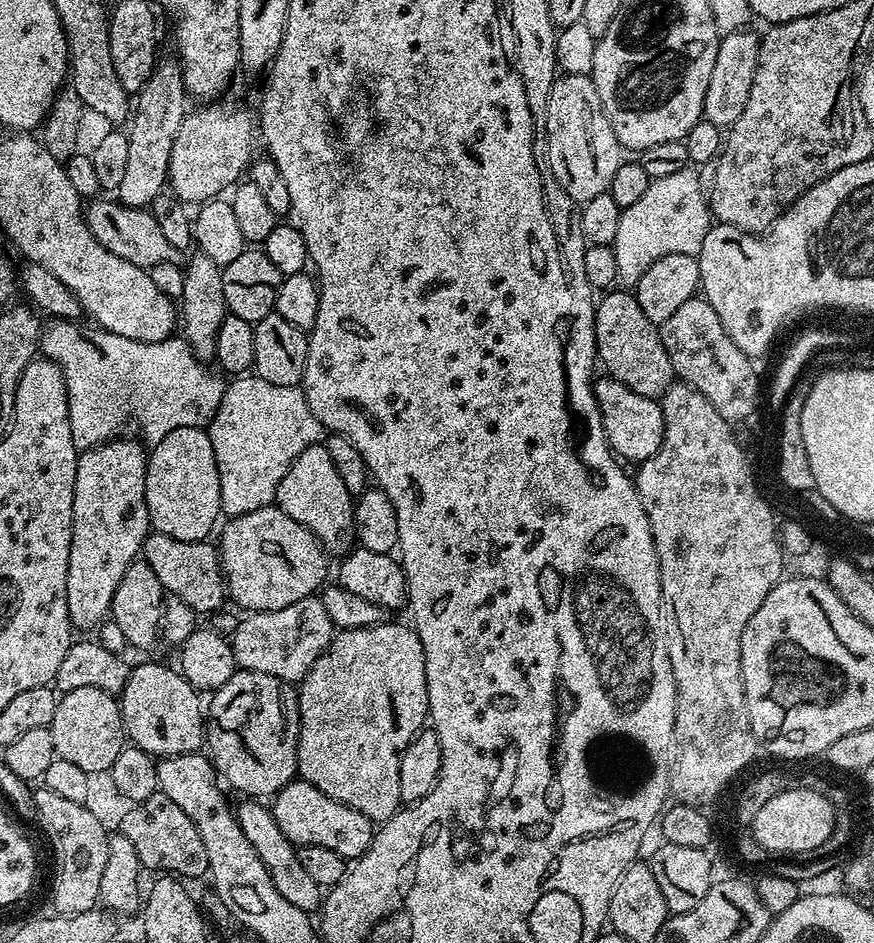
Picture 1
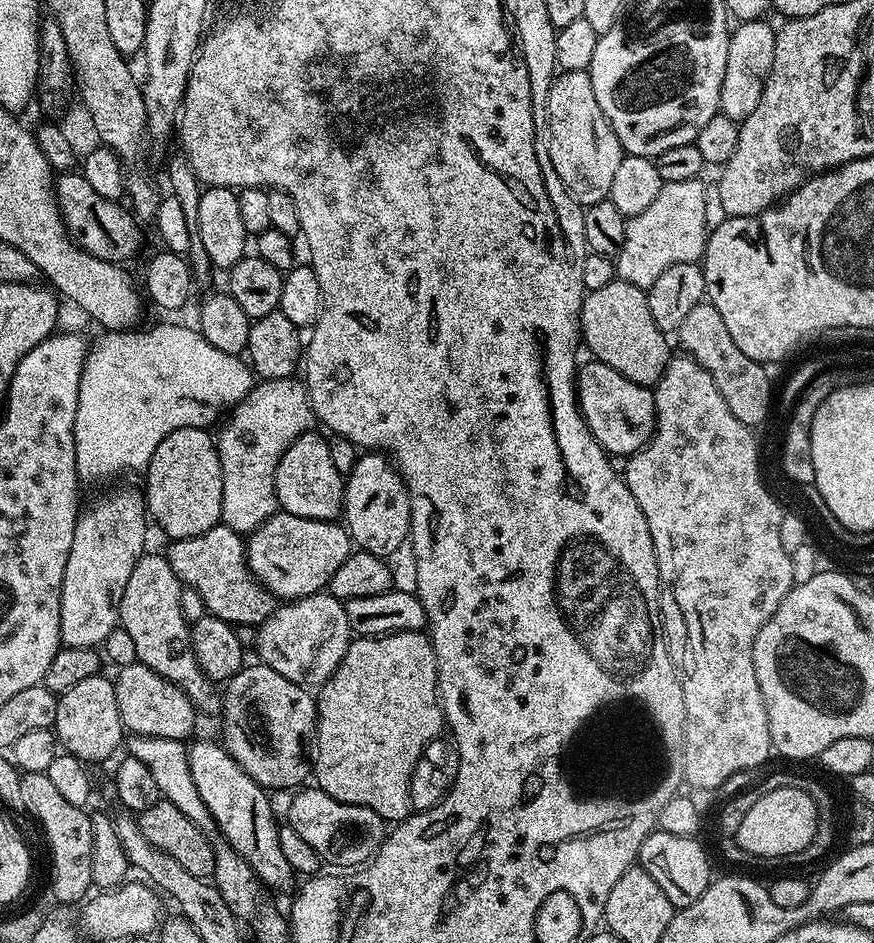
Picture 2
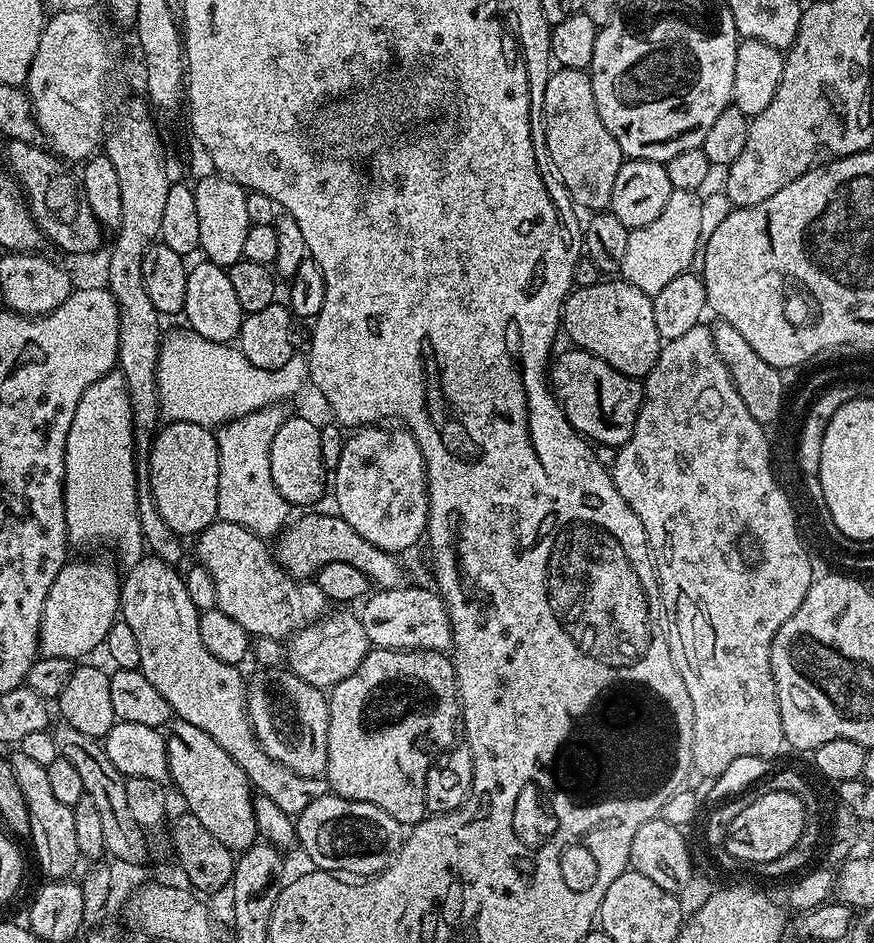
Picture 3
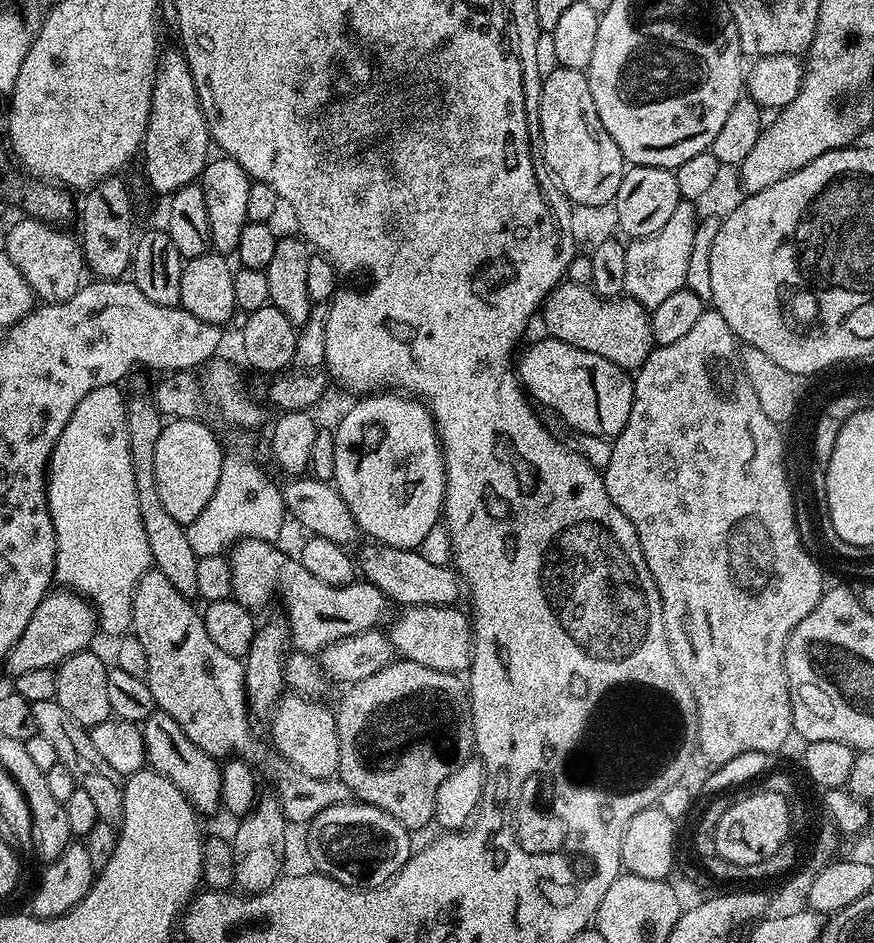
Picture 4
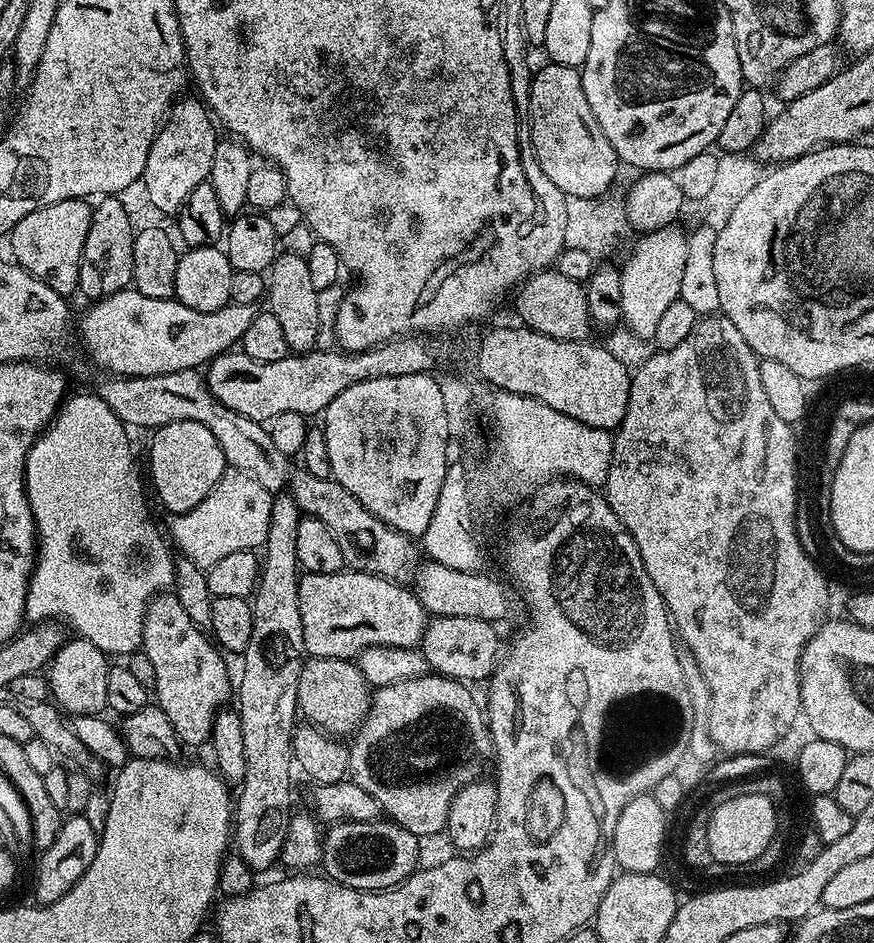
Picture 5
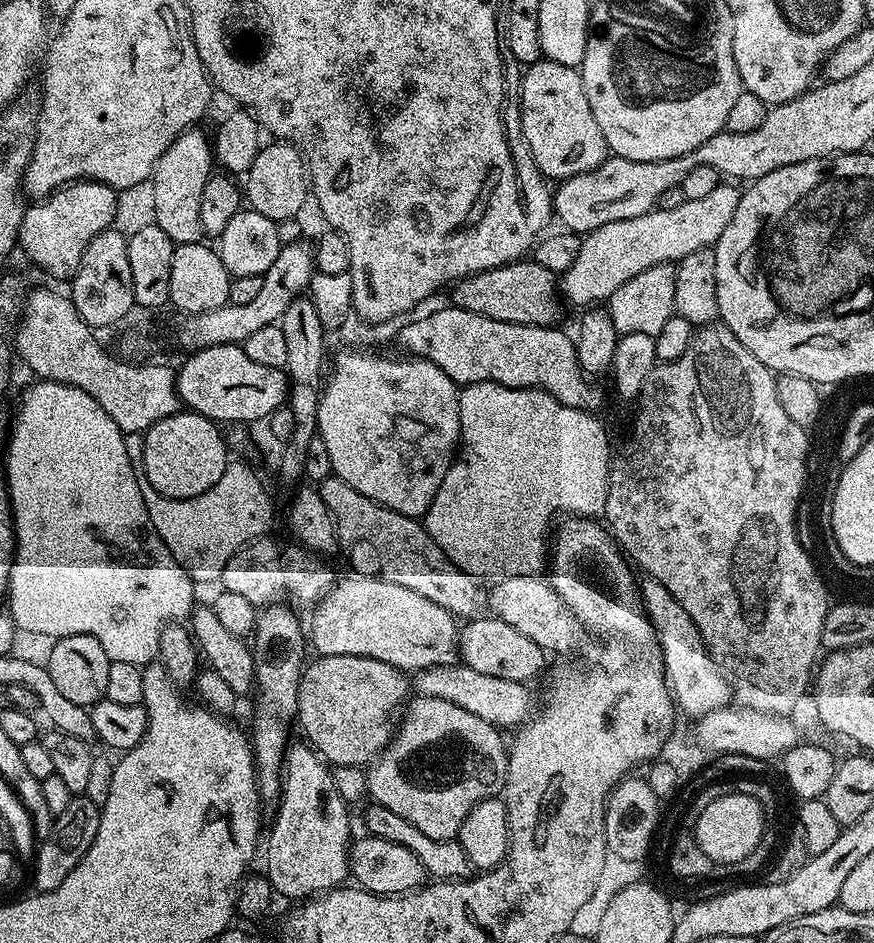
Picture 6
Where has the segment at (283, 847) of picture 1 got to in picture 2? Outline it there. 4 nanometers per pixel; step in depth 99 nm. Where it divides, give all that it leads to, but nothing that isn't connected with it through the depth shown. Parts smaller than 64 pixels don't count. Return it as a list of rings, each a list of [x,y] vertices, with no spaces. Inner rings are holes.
[[[200,740],[188,750],[190,774],[194,778],[194,786],[198,786],[198,794],[202,802],[210,810],[216,828],[233,850],[256,872],[261,885],[277,888],[280,892],[291,893],[298,884],[298,873],[286,862],[282,854],[280,841],[281,825],[276,824],[276,816],[272,813],[272,804],[268,801],[269,793],[224,748],[223,743],[212,740]]]

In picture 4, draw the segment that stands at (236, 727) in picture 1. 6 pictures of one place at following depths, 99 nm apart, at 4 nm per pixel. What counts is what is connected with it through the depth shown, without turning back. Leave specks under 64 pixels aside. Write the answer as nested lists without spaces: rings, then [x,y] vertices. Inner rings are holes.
[[[285,694],[281,696],[280,701],[276,704],[276,711],[270,717],[270,725],[272,724],[272,740],[276,743],[275,751],[284,759],[288,760],[298,770],[302,770],[302,774],[310,774],[310,778],[326,778],[327,776],[336,776],[340,771],[340,742],[338,740],[338,726],[336,725],[336,713],[330,707],[320,704],[324,702],[317,702],[315,699],[299,694]]]

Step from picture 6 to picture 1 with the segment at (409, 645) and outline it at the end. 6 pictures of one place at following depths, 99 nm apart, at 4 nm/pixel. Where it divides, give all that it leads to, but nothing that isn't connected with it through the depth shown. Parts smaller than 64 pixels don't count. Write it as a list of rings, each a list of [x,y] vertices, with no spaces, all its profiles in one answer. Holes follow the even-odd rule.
[[[152,530],[144,540],[142,559],[154,570],[158,582],[162,582],[165,593],[182,598],[186,606],[190,606],[197,614],[211,614],[219,612],[226,604],[226,585],[224,583],[224,572],[220,568],[220,553],[217,545],[212,542],[195,540],[194,542],[182,542],[170,538],[166,534]]]

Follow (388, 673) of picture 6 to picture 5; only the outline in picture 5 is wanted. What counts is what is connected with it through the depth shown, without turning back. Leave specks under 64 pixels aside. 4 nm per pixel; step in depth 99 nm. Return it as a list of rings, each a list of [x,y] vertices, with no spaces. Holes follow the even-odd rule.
[[[313,656],[305,659],[298,674],[296,703],[299,715],[303,719],[305,716],[309,725],[319,726],[337,738],[348,738],[359,728],[368,712],[370,685],[351,659]]]

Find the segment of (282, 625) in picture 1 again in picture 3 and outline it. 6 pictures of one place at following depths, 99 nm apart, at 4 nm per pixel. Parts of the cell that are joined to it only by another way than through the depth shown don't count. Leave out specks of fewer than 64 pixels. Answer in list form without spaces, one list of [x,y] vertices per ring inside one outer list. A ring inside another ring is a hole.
[[[348,610],[336,611],[340,612],[334,613],[333,616],[325,614],[310,626],[303,628],[301,632],[295,633],[286,644],[286,664],[290,671],[298,678],[302,678],[302,682],[310,682],[310,686],[321,690],[330,690],[338,682],[350,678],[350,674],[354,674],[354,670],[358,670],[358,666],[370,651],[366,630],[362,630],[359,615],[352,613],[351,616]]]

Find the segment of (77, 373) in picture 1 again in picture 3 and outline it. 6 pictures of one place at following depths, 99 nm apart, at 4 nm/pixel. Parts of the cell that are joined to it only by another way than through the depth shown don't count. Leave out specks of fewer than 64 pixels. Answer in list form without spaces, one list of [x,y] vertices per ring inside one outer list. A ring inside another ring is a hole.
[[[191,330],[172,332],[160,346],[160,411],[165,421],[194,422],[215,429],[258,410],[279,405],[309,383],[308,357],[294,354],[278,370],[262,370],[241,354],[239,347],[202,338]],[[120,371],[105,374],[82,394],[70,434],[66,434],[64,505],[68,543],[80,548],[105,544],[116,548],[124,566],[137,564],[146,545],[136,509],[136,453],[132,443],[132,407]]]

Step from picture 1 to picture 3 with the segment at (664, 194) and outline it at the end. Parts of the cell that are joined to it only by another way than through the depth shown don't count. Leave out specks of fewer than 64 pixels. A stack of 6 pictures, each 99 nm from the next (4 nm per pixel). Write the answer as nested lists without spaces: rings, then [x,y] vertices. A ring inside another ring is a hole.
[[[674,190],[670,202],[654,222],[638,226],[628,233],[626,258],[622,258],[620,272],[638,290],[653,297],[678,274],[689,271],[695,265],[695,251],[698,248],[698,234],[701,233],[702,196],[700,192]]]

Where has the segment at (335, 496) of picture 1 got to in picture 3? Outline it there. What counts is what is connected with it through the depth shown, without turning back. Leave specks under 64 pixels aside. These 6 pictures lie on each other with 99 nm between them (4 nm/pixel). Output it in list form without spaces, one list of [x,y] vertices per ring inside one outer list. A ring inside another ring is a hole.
[[[289,415],[278,426],[278,434],[274,434],[274,442],[270,442],[270,478],[274,478],[274,486],[278,486],[278,494],[290,506],[296,504],[312,504],[324,492],[324,475],[326,469],[322,462],[321,425],[307,420],[304,416]]]

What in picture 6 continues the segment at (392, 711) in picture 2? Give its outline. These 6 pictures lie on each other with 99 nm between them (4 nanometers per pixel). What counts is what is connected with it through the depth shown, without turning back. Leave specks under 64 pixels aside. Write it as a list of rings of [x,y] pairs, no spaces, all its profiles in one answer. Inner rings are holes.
[[[417,695],[407,701],[402,716],[405,716],[405,720],[402,721],[403,719],[401,719],[399,721],[387,748],[371,764],[367,765],[368,796],[375,803],[386,806],[386,810],[394,810],[394,814],[406,818],[406,822],[410,822],[416,829],[422,830],[422,834],[427,834],[430,838],[438,838],[439,840],[455,840],[460,835],[460,827],[462,822],[466,820],[466,814],[470,814],[470,810],[474,810],[474,806],[478,806],[478,802],[491,800],[503,793],[504,784],[508,780],[509,745],[506,740],[500,737],[503,736],[501,729],[495,728],[490,722],[482,722],[482,718],[478,718],[478,714],[470,714],[470,710],[462,710],[462,706],[456,706],[454,702],[446,702],[446,698],[430,698],[429,696]]]

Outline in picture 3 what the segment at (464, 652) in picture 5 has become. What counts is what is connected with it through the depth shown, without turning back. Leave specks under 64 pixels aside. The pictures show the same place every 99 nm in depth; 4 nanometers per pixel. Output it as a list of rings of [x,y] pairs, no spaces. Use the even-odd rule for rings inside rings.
[[[381,588],[373,591],[359,605],[358,615],[362,622],[362,630],[366,630],[366,638],[372,648],[405,648],[419,652],[444,652],[452,646],[452,623],[439,592],[428,588]]]

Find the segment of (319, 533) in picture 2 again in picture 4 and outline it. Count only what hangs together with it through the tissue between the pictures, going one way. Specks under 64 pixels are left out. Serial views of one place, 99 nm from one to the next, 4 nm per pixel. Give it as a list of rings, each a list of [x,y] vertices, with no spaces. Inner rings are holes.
[[[375,542],[369,543],[369,548],[364,548],[358,555],[358,568],[363,579],[367,583],[373,584],[375,588],[383,592],[391,601],[400,606],[411,606],[413,604],[442,604],[445,606],[459,605],[462,600],[462,581],[455,567],[448,564],[435,564],[426,562],[418,550],[410,548],[391,548],[385,544],[379,545]]]

